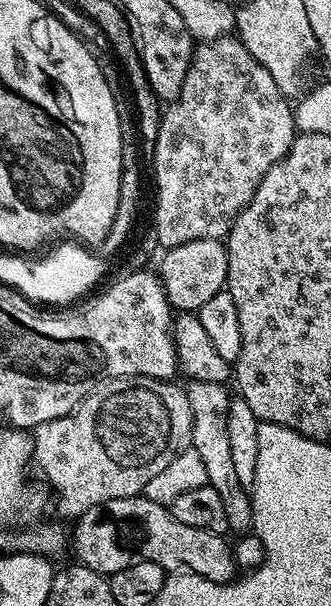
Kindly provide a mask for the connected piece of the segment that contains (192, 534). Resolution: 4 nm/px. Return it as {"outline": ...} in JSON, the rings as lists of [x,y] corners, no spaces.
{"outline":[[[145,495],[130,496],[129,498],[113,498],[104,504],[93,506],[85,510],[83,516],[74,521],[75,536],[73,532],[74,559],[92,568],[95,572],[110,574],[117,570],[125,570],[125,566],[133,566],[137,562],[157,562],[164,572],[178,574],[184,569],[202,576],[205,580],[230,584],[237,576],[237,565],[235,563],[232,545],[223,536],[213,534],[209,530],[197,530],[193,526],[185,526],[173,518],[170,507],[153,502]]]}

